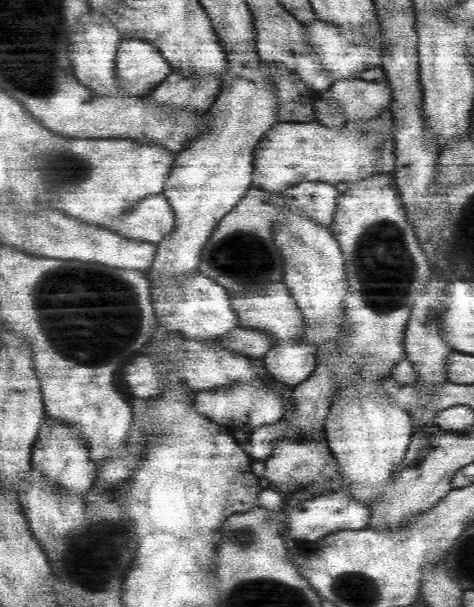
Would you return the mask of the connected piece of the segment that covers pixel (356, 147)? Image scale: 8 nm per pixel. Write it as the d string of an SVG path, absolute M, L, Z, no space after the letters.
M317 121L310 123L279 122L263 134L254 150L255 172L253 184L279 192L301 182L321 181L356 182L381 175L380 147L392 136L392 127L384 132L359 132L357 122L346 123L343 127L325 127Z

